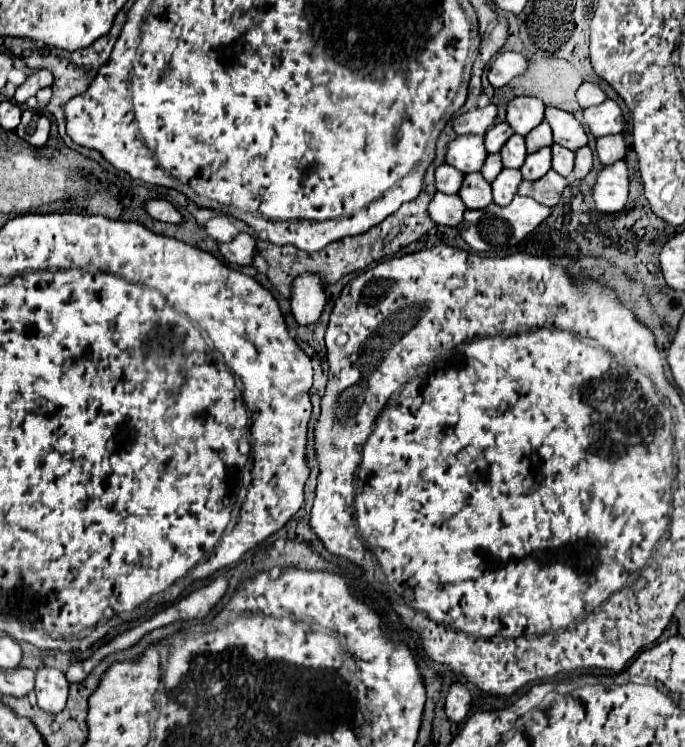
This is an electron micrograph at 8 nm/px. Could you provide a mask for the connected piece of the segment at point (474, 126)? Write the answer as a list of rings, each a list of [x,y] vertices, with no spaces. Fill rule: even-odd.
[[[494,104],[470,110],[470,112],[458,116],[454,120],[454,132],[456,134],[478,134],[478,136],[484,136],[494,126],[496,114],[498,114],[498,110],[496,110]]]

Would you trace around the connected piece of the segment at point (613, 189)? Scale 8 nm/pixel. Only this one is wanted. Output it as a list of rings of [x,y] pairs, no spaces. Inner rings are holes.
[[[624,160],[612,166],[604,166],[594,186],[596,208],[604,214],[622,212],[628,202],[628,184],[630,184],[630,176]]]

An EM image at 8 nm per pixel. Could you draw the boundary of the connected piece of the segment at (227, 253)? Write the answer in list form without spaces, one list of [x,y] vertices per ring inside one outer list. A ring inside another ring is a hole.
[[[238,234],[232,242],[220,244],[220,254],[230,264],[238,264],[238,266],[250,266],[254,252],[256,252],[256,240],[248,234]]]

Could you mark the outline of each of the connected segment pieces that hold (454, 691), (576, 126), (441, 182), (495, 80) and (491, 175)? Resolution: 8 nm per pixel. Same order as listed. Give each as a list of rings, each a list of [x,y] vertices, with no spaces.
[[[454,684],[450,688],[448,698],[446,698],[446,716],[448,716],[448,720],[460,724],[470,710],[470,702],[472,702],[470,692],[462,684]]]
[[[548,106],[546,108],[546,120],[552,126],[556,144],[560,144],[568,150],[574,150],[574,152],[588,144],[588,136],[584,132],[582,124],[570,112]]]
[[[442,164],[440,168],[436,168],[436,188],[444,194],[458,194],[462,180],[464,180],[464,174],[452,168],[450,164]]]
[[[502,52],[494,58],[494,62],[488,70],[488,80],[494,88],[502,88],[512,78],[524,74],[526,68],[528,68],[528,62],[520,52]]]
[[[490,154],[482,166],[482,176],[488,180],[488,182],[494,182],[496,176],[500,174],[500,168],[502,166],[502,156],[500,154]]]

